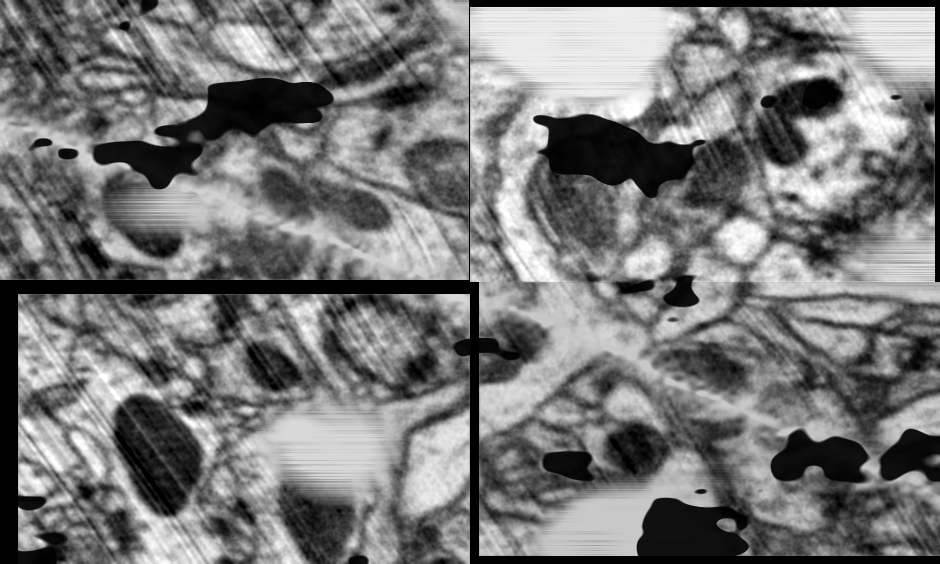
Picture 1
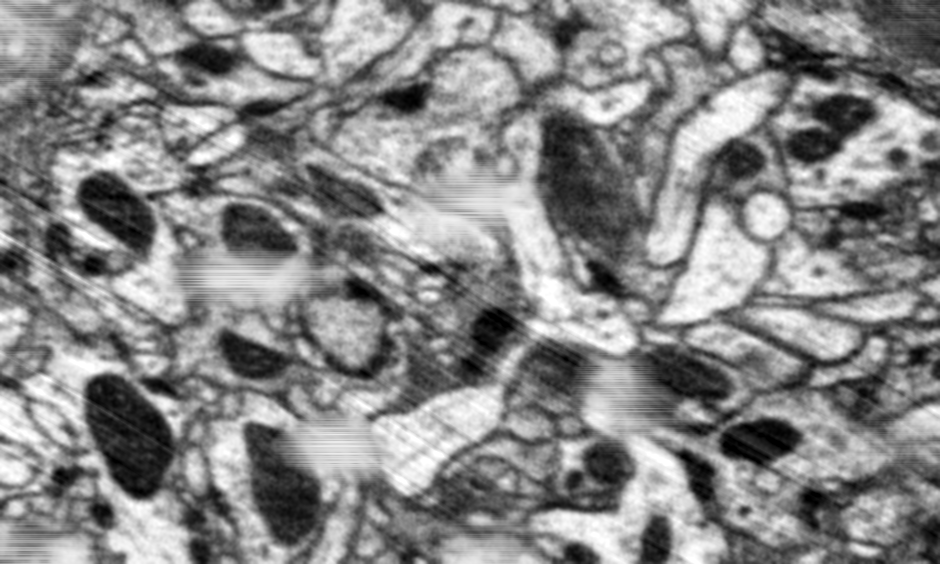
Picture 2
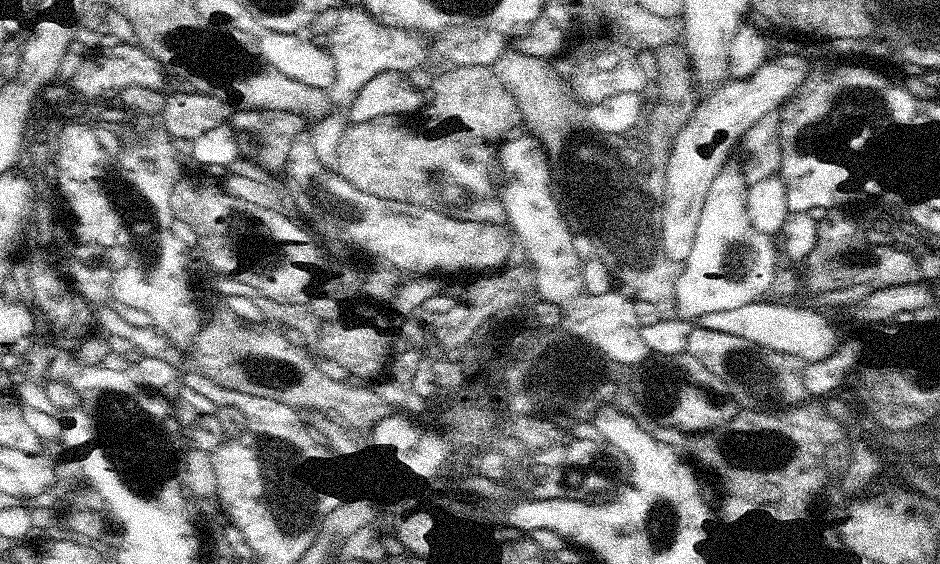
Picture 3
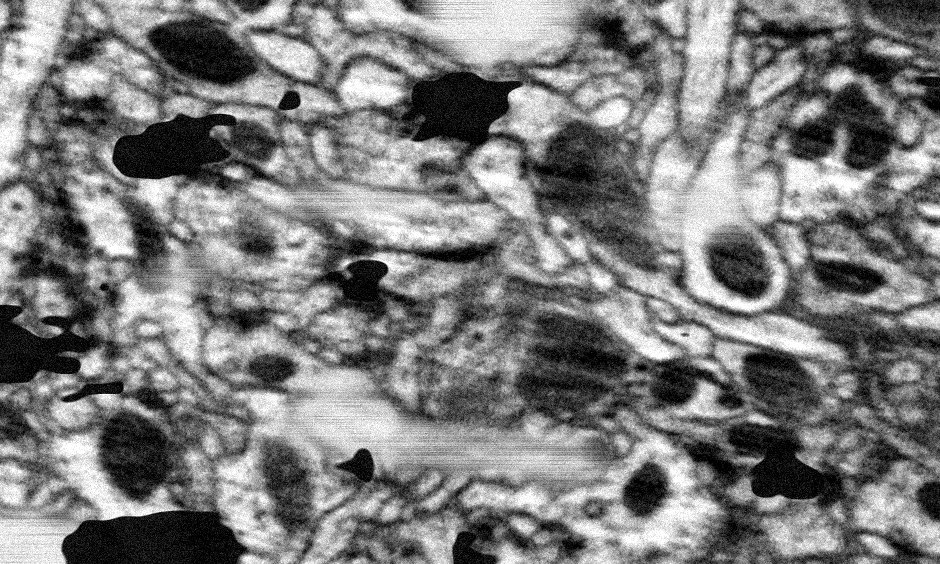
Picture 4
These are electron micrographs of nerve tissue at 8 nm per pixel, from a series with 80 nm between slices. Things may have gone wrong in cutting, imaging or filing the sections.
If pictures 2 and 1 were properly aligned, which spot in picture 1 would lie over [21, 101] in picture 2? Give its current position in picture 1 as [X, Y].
[8, 88]

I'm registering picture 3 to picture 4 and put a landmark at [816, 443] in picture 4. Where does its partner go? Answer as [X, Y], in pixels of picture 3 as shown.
[797, 449]

